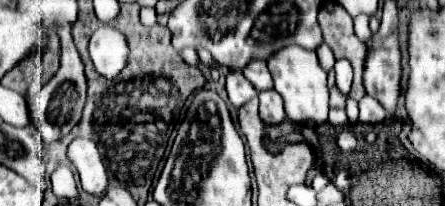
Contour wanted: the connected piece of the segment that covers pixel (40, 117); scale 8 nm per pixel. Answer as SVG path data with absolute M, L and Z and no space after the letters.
M60 26L56 30L58 38L60 38L60 68L58 72L42 86L36 88L34 84L28 86L26 96L26 104L30 110L30 118L32 124L40 130L44 142L54 142L58 138L62 138L64 134L72 132L72 128L78 124L84 102L86 102L86 76L84 76L84 64L76 52L76 46L72 42L72 34L70 34L70 26Z

